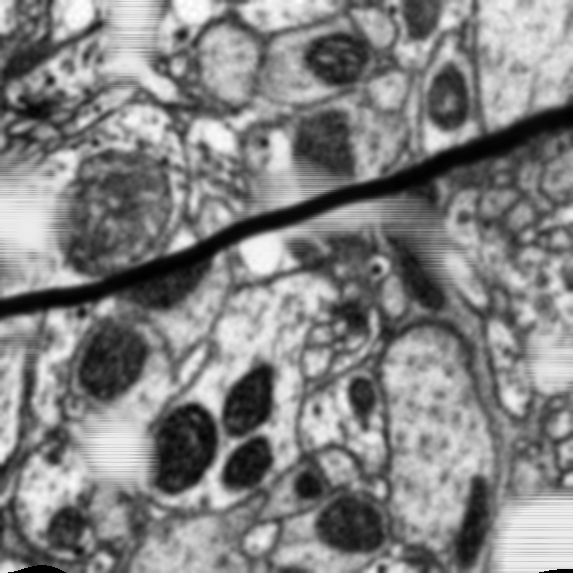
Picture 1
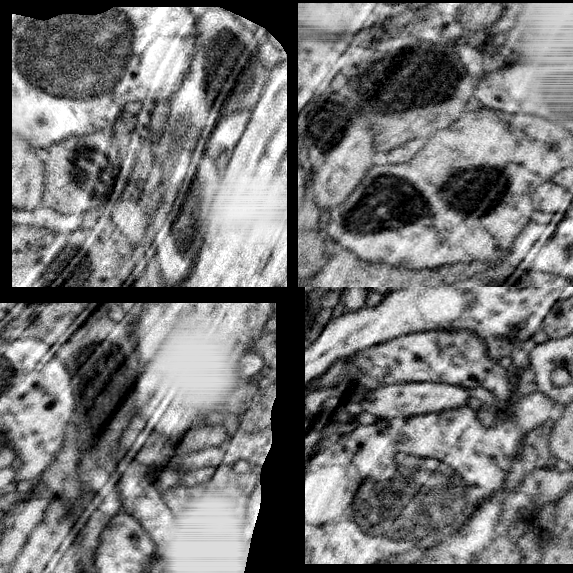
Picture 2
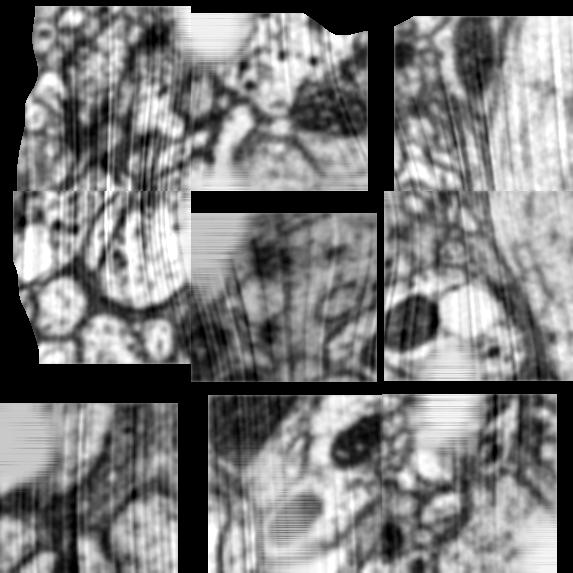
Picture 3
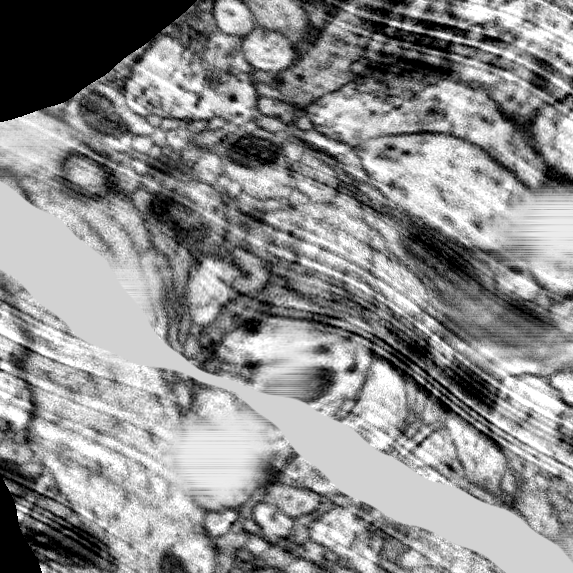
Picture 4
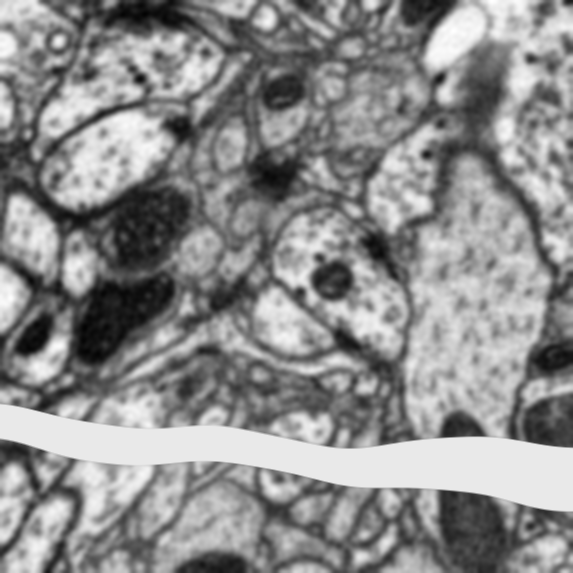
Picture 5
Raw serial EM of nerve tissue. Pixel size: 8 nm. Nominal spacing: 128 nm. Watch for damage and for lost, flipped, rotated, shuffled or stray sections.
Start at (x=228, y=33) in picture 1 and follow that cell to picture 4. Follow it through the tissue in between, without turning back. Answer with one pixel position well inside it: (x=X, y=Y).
(x=316, y=178)

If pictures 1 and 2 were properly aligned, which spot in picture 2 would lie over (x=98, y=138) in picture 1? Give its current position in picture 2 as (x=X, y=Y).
(x=412, y=434)

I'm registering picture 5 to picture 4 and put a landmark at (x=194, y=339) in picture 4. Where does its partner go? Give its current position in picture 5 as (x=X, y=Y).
(x=374, y=219)

